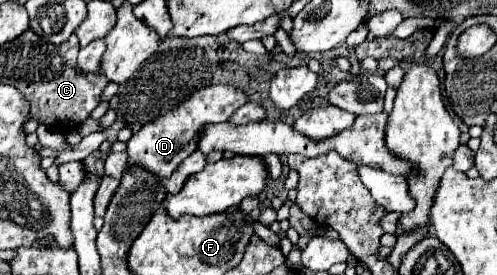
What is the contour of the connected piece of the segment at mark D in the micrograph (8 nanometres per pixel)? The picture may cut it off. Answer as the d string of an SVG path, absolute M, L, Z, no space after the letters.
M216 84L216 86L206 86L202 90L196 90L186 102L154 118L152 122L144 124L142 130L128 140L128 164L144 166L156 176L168 178L186 156L198 150L200 132L204 130L204 126L228 122L232 114L246 102L248 96L240 88L234 88L230 84Z

